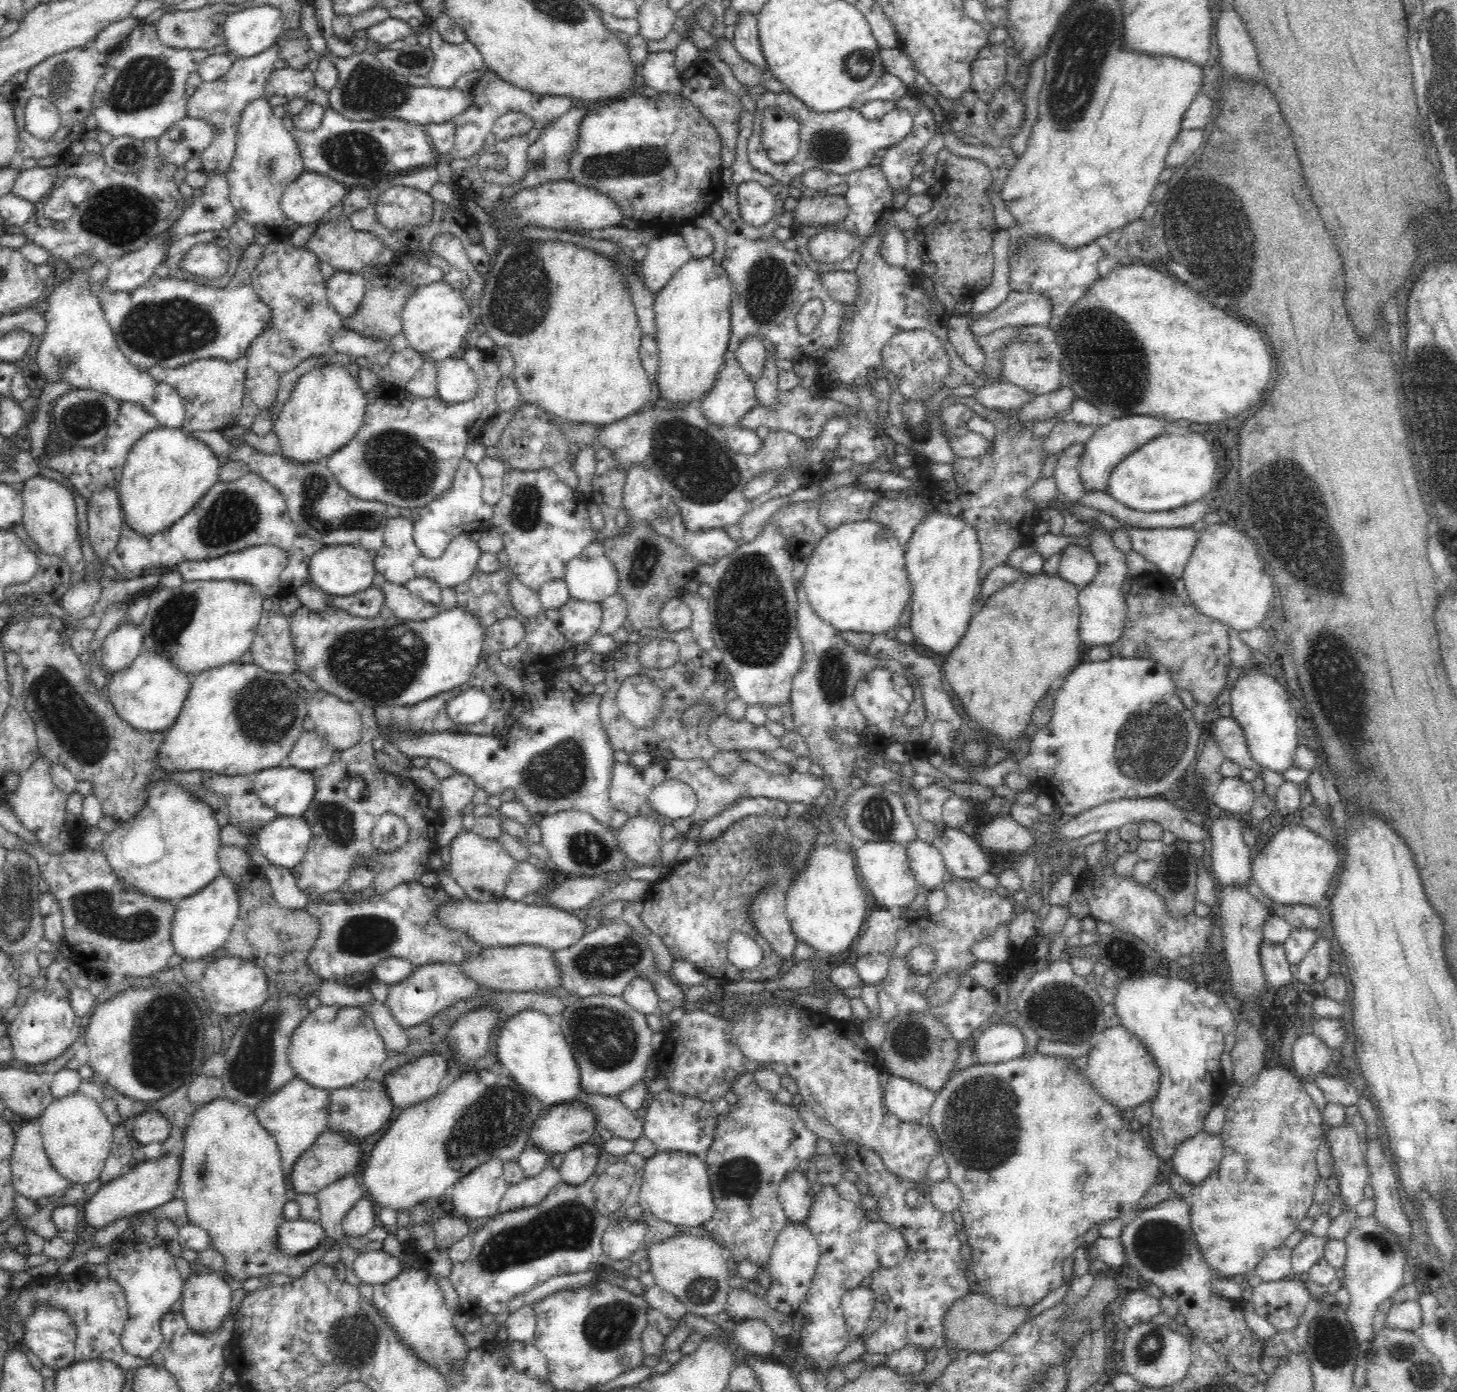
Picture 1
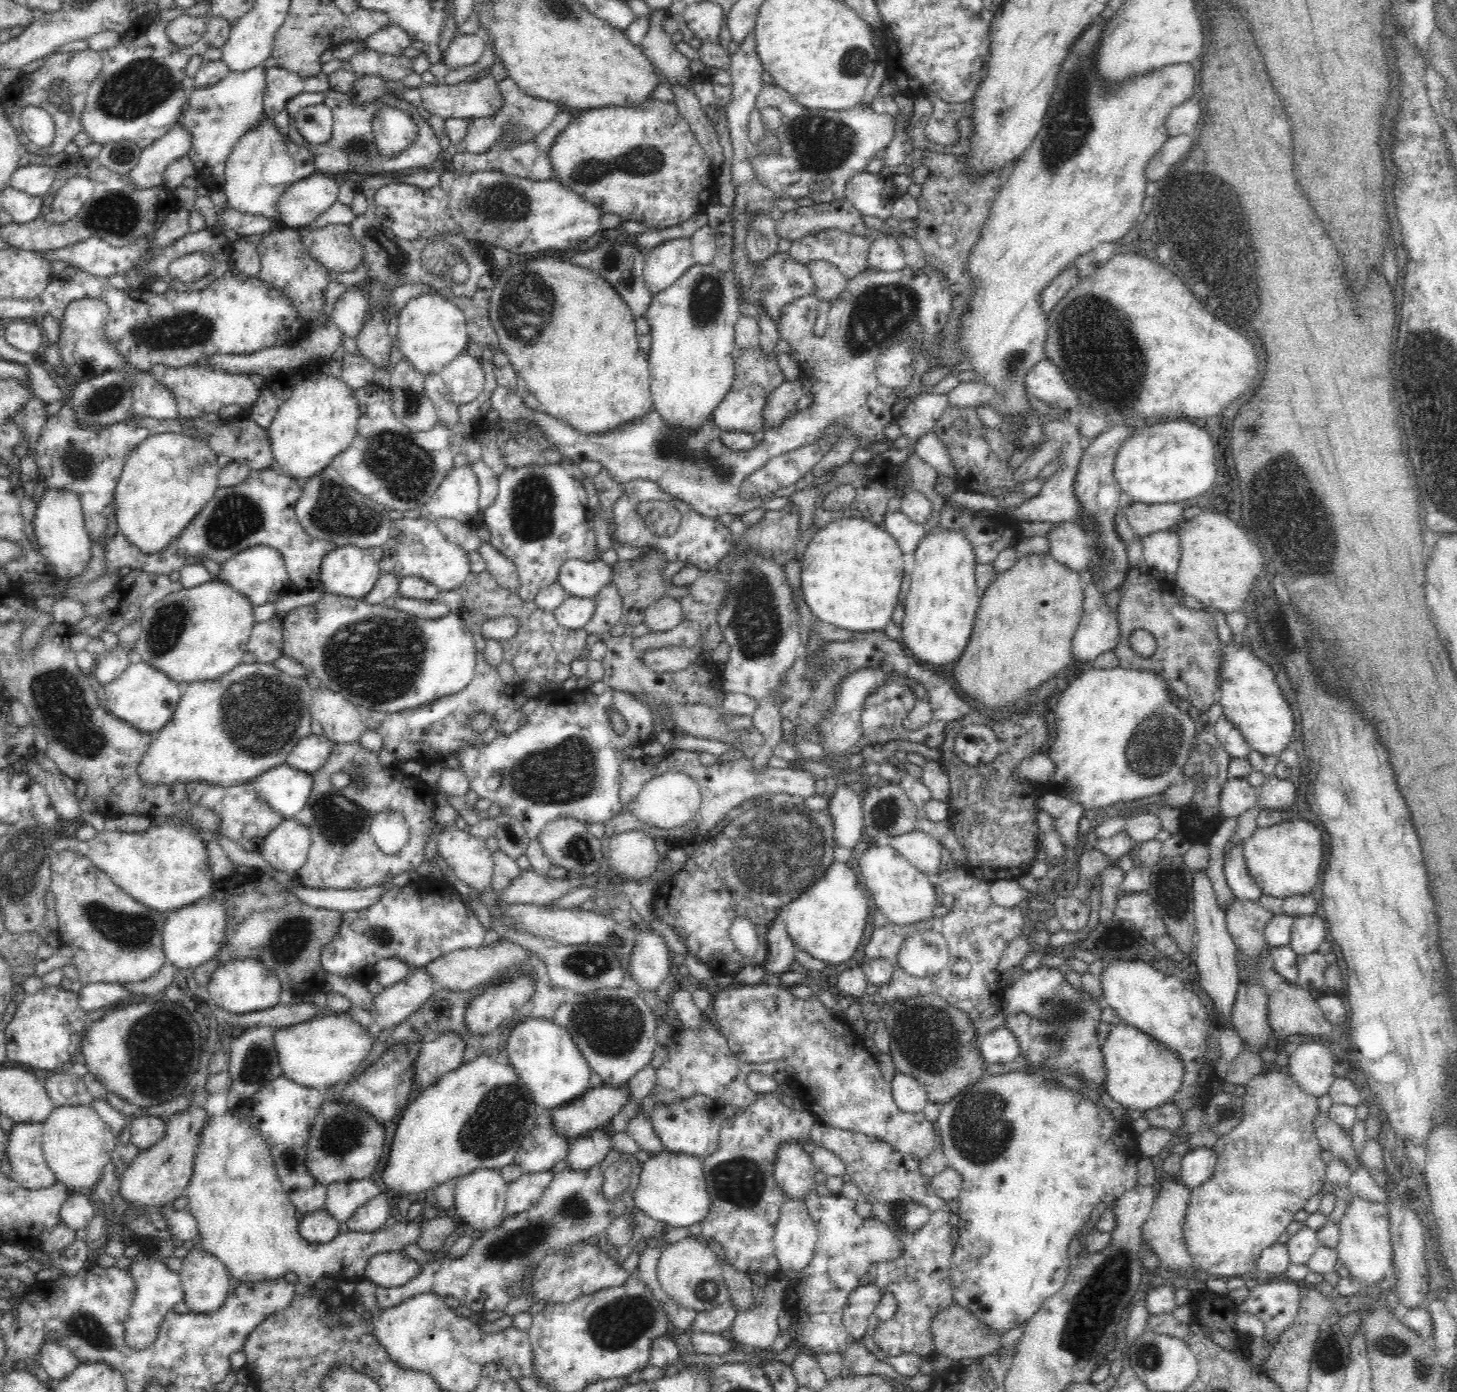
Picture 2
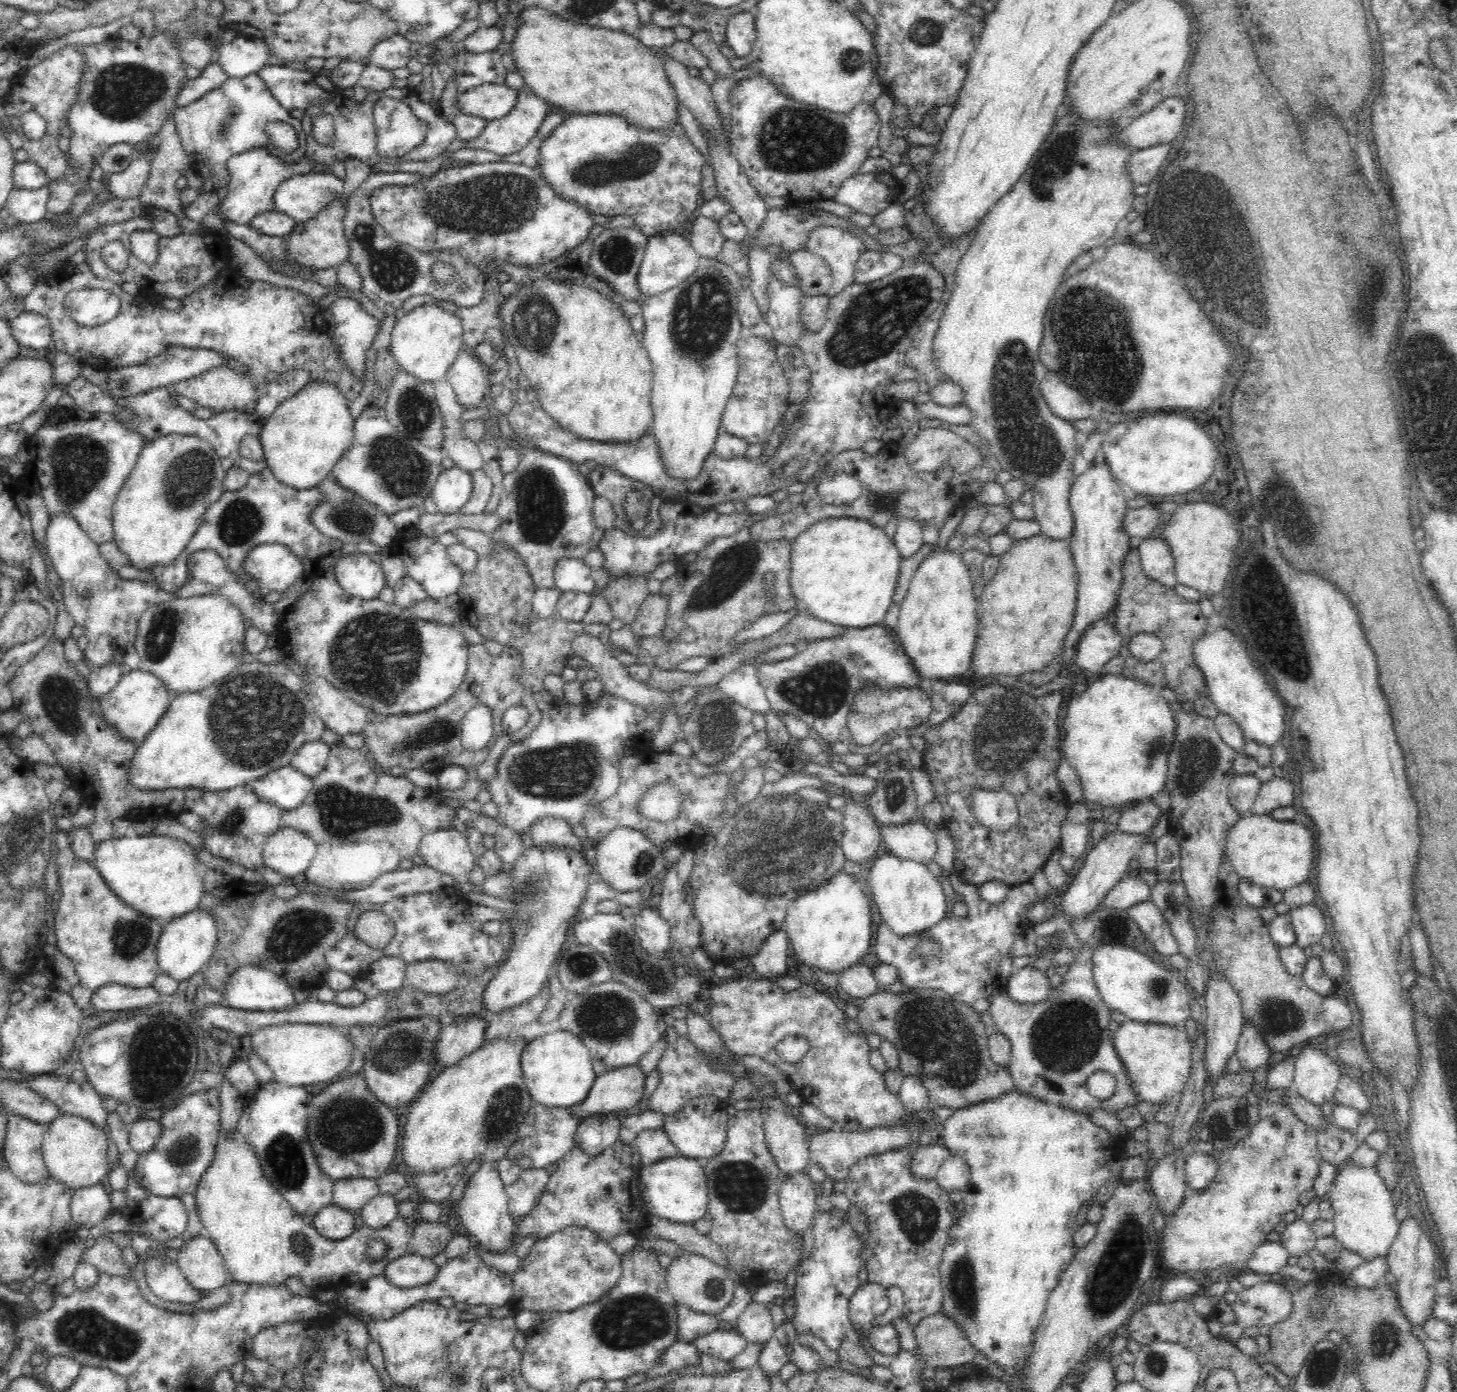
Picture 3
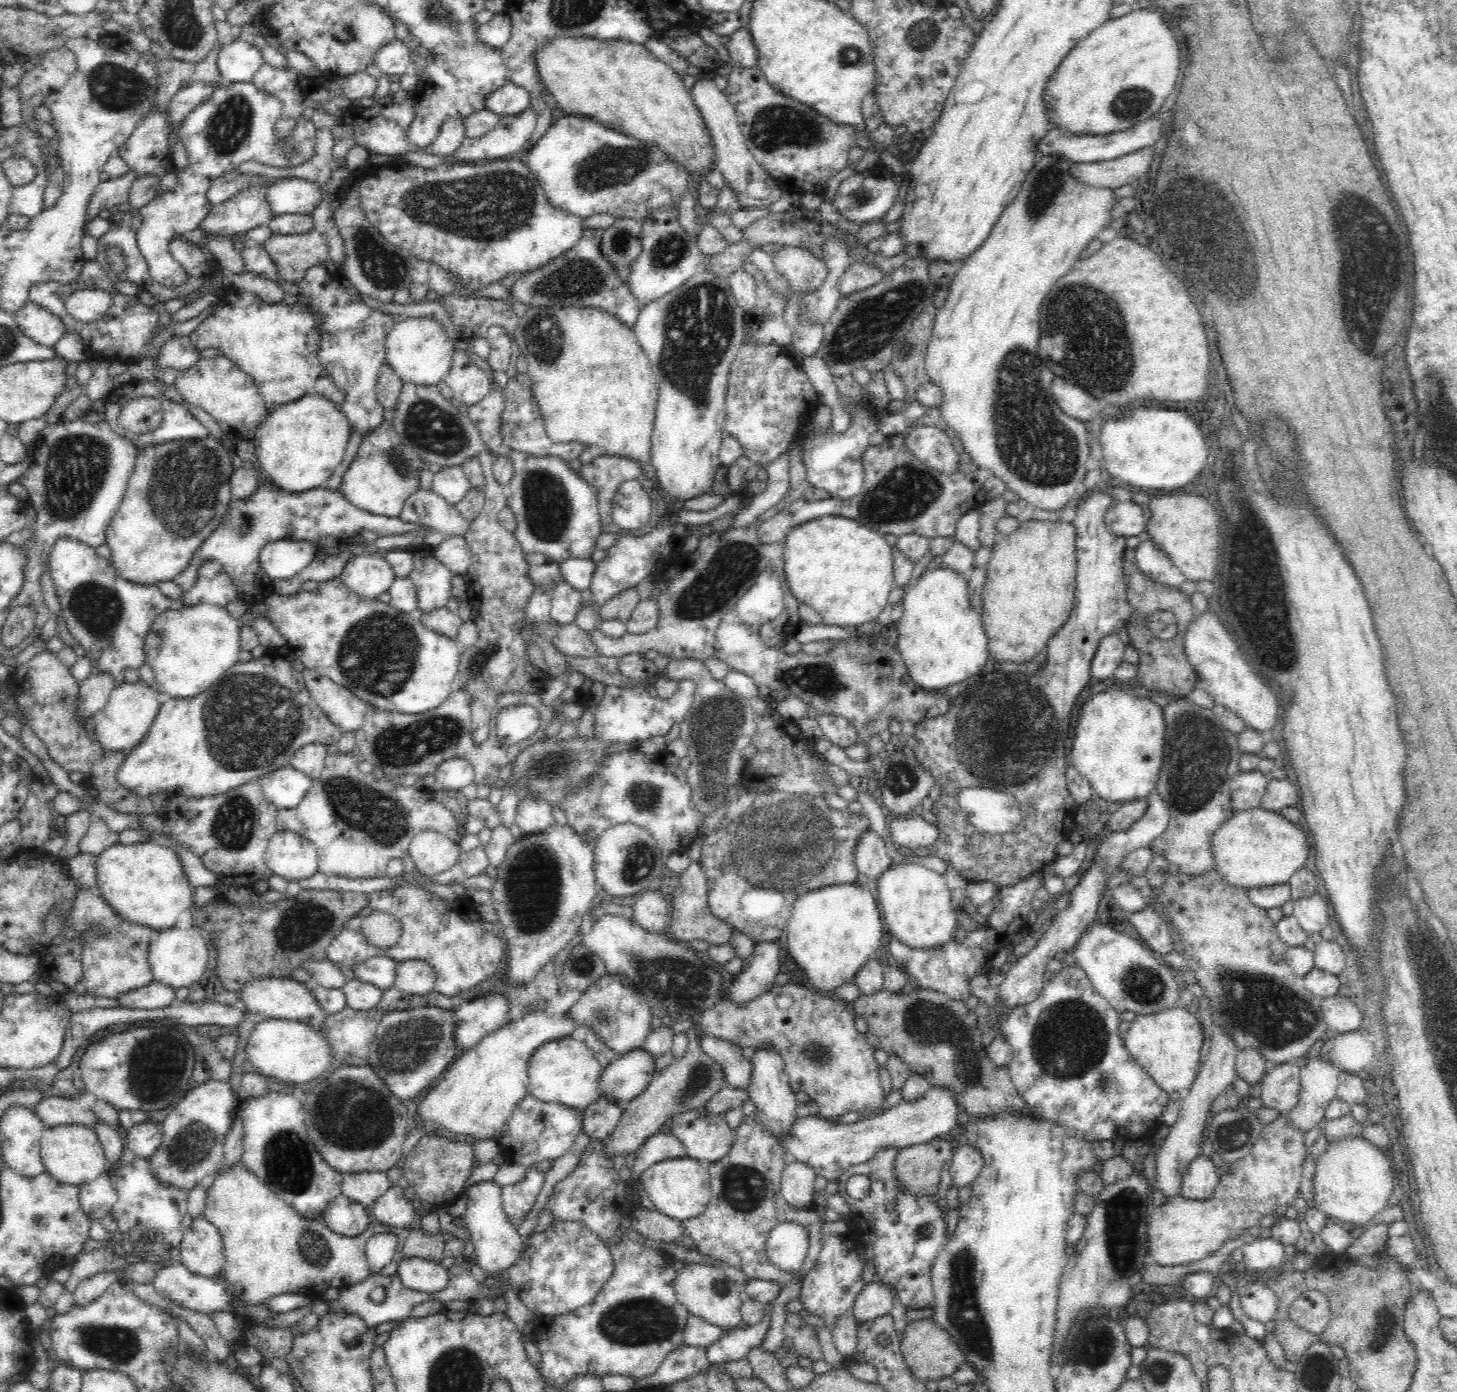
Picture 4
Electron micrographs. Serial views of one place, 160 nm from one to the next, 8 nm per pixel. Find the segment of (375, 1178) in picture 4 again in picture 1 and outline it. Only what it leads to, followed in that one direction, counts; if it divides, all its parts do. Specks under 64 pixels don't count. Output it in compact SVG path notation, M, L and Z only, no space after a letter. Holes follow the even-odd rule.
M348 1174L348 1176L334 1180L315 1195L321 1212L320 1225L326 1236L332 1238L333 1244L338 1245L339 1257L346 1264L344 1281L352 1285L359 1285L360 1280L353 1271L352 1263L360 1252L358 1248L349 1246L346 1234L341 1229L341 1223L346 1216L346 1211L354 1206L354 1202L365 1196L365 1190L362 1185L358 1185L352 1174Z

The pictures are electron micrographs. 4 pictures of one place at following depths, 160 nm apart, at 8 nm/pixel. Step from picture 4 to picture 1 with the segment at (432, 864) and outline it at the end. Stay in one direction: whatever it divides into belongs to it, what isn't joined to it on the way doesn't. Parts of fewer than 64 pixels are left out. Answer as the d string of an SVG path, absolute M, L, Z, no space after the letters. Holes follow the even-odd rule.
M462 830L451 840L449 871L456 884L459 884L460 888L464 890L466 898L471 901L485 903L504 898L507 882L510 880L517 862L497 839L486 839L472 830Z

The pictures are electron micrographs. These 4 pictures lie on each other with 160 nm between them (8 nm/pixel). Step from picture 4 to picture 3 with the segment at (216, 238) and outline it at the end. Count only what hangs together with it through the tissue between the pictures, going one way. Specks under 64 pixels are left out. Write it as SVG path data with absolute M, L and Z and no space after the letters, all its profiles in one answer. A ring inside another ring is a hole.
M170 116L164 126L160 128L158 132L159 145L153 156L153 161L151 162L150 174L139 194L139 199L145 206L164 209L168 212L172 212L177 217L178 223L183 227L183 232L206 232L201 223L192 222L185 217L184 211L182 211L182 201L180 200L180 189L176 187L176 180L180 176L184 176L184 173L188 168L192 168L189 154L186 154L184 147L182 146L182 141L178 135L177 129L175 128L175 121L173 116Z

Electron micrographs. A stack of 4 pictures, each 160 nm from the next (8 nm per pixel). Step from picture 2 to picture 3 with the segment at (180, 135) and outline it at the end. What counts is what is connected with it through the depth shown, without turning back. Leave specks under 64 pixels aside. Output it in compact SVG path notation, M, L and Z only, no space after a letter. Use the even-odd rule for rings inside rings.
M156 150L138 152L124 172L110 175L109 192L116 198L126 200L138 197L150 174L151 162Z

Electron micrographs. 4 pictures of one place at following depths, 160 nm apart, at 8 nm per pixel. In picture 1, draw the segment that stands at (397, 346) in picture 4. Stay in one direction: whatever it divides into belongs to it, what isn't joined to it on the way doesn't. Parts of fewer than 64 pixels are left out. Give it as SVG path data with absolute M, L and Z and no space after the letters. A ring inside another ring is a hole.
M446 281L423 282L408 299L401 312L403 329L401 332L409 346L422 354L423 358L438 363L450 358L458 351L468 327L472 324L469 302L461 291L452 288Z

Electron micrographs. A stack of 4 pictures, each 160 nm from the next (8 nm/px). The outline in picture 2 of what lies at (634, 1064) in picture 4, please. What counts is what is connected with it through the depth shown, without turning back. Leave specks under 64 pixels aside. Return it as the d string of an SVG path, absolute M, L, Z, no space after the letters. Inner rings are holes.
M600 1086L589 1089L580 1098L549 1110L556 1133L574 1139L592 1129L608 1127L609 1121L628 1101L627 1086Z

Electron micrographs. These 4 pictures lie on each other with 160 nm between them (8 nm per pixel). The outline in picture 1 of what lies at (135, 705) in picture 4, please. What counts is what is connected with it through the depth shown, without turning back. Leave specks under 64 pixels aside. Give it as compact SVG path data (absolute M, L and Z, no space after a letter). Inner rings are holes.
M144 651L126 667L109 675L109 701L118 716L136 730L158 732L169 729L180 714L191 687L192 676L157 652Z

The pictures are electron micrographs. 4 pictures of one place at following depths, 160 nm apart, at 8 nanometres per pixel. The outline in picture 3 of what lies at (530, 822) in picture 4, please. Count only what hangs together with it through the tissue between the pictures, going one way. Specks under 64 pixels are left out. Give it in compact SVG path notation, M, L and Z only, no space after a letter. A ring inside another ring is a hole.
M544 817L532 825L530 833L536 846L570 847L585 856L591 843L586 838L576 836L572 828L562 818Z

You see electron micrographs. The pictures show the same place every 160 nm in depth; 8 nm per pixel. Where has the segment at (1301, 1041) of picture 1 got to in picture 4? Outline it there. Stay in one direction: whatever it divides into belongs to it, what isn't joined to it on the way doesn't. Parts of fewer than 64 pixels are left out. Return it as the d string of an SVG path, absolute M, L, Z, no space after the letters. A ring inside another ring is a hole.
M1317 1054L1308 1058L1299 1073L1301 1090L1299 1092L1299 1103L1287 1115L1289 1121L1300 1130L1310 1130L1325 1118L1325 1110L1331 1100L1336 1098L1339 1084L1339 1073L1337 1066L1328 1060L1322 1060Z

